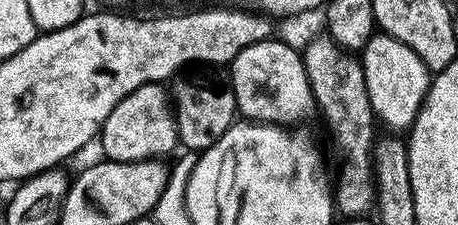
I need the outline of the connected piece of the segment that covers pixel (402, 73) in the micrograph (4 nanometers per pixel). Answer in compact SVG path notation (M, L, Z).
M378 31L370 36L360 51L364 79L368 87L368 99L375 116L382 122L390 123L394 131L406 131L414 123L421 101L426 97L432 80L431 70L400 39L392 39L387 33Z

